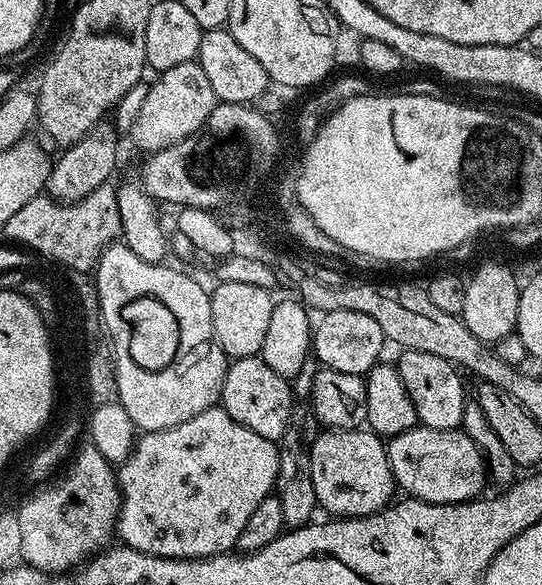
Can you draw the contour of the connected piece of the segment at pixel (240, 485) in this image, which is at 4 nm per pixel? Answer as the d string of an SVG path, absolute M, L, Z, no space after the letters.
M215 406L196 414L196 418L188 418L188 422L180 422L180 426L172 426L159 432L142 432L137 437L134 451L120 465L116 475L118 488L122 492L122 508L118 512L116 536L125 547L173 560L203 560L205 556L229 553L237 545L244 526L248 526L248 518L252 518L256 506L260 506L260 502L264 502L264 498L268 498L275 491L278 483L278 444L268 438L260 438L260 434L248 430L248 426L240 426L236 418L232 418L221 406Z

